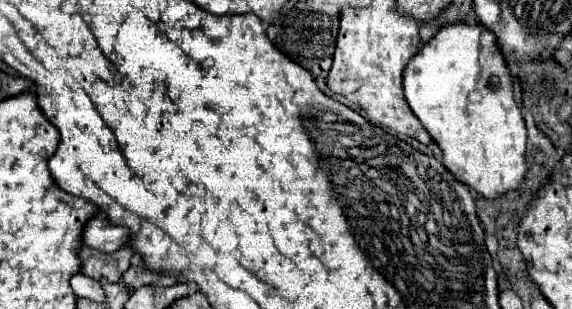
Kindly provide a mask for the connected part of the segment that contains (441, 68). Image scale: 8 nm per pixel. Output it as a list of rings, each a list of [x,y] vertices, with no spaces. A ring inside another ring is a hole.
[[[451,23],[439,29],[407,63],[403,85],[411,111],[441,147],[445,167],[459,181],[487,199],[523,183],[527,129],[513,99],[511,71],[487,27]],[[491,77],[499,77],[499,85],[491,85]]]

